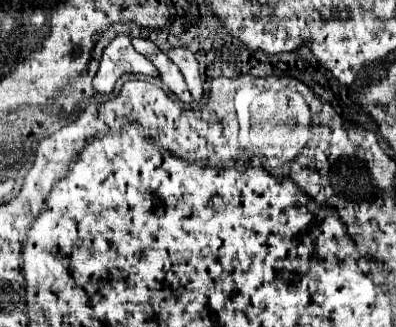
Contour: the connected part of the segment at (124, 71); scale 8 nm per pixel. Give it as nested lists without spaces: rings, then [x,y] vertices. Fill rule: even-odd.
[[[118,35],[102,53],[102,59],[100,59],[100,67],[98,67],[98,73],[92,81],[92,87],[96,93],[102,93],[102,95],[110,95],[116,81],[122,77],[122,75],[150,75],[150,77],[156,77],[158,71],[156,67],[144,59],[140,53],[134,51],[132,43],[130,43],[130,37],[126,35]]]

